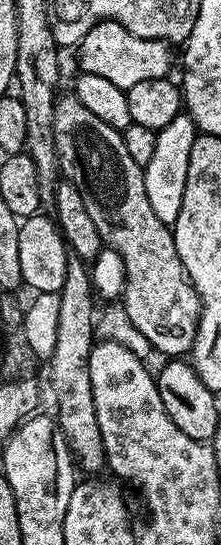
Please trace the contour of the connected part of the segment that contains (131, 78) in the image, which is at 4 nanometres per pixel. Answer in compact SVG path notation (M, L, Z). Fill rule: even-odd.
M99 22L83 37L77 47L79 53L79 70L85 74L102 76L117 84L117 88L127 91L133 84L141 84L141 80L157 80L168 77L171 70L172 47L165 42L158 42L152 38L133 36L119 22Z

